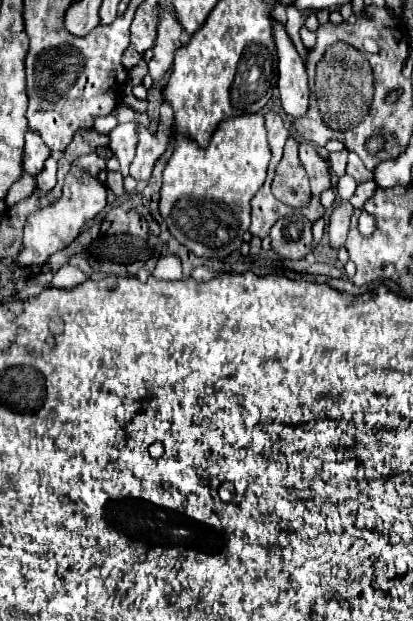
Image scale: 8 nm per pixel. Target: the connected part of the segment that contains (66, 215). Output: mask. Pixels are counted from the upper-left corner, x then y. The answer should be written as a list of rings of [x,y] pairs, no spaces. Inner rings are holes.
[[[82,170],[80,176],[74,176],[72,172],[66,174],[66,184],[62,188],[62,196],[32,212],[24,226],[24,244],[18,256],[18,262],[22,266],[42,266],[54,252],[66,248],[80,232],[82,228],[104,210],[106,206],[106,184],[92,176],[88,170]]]

